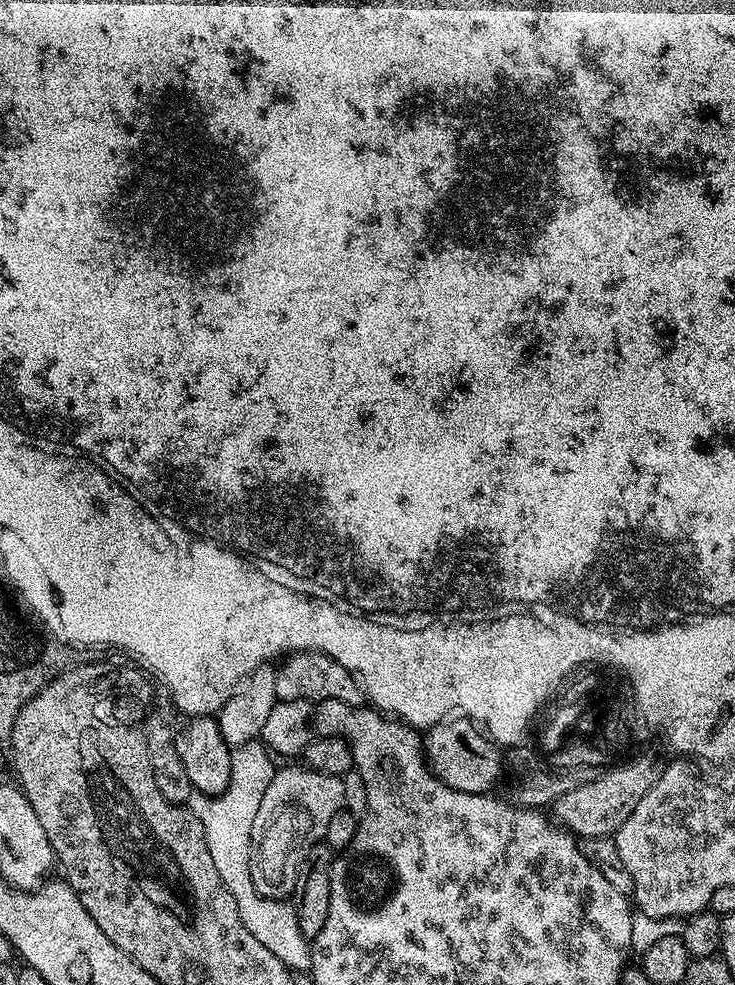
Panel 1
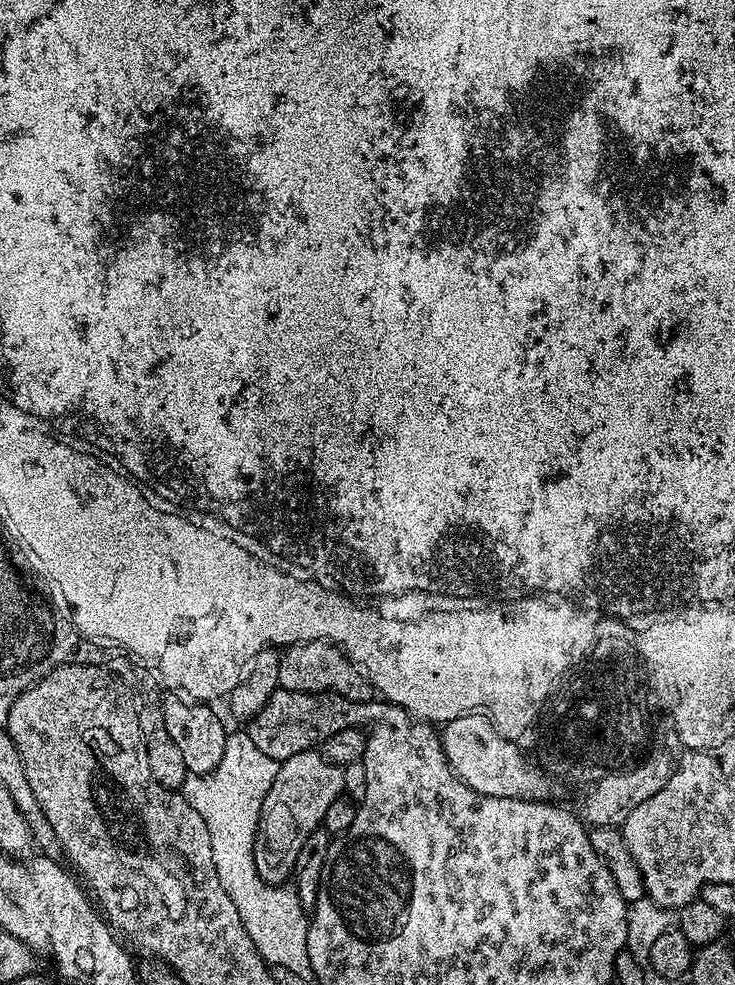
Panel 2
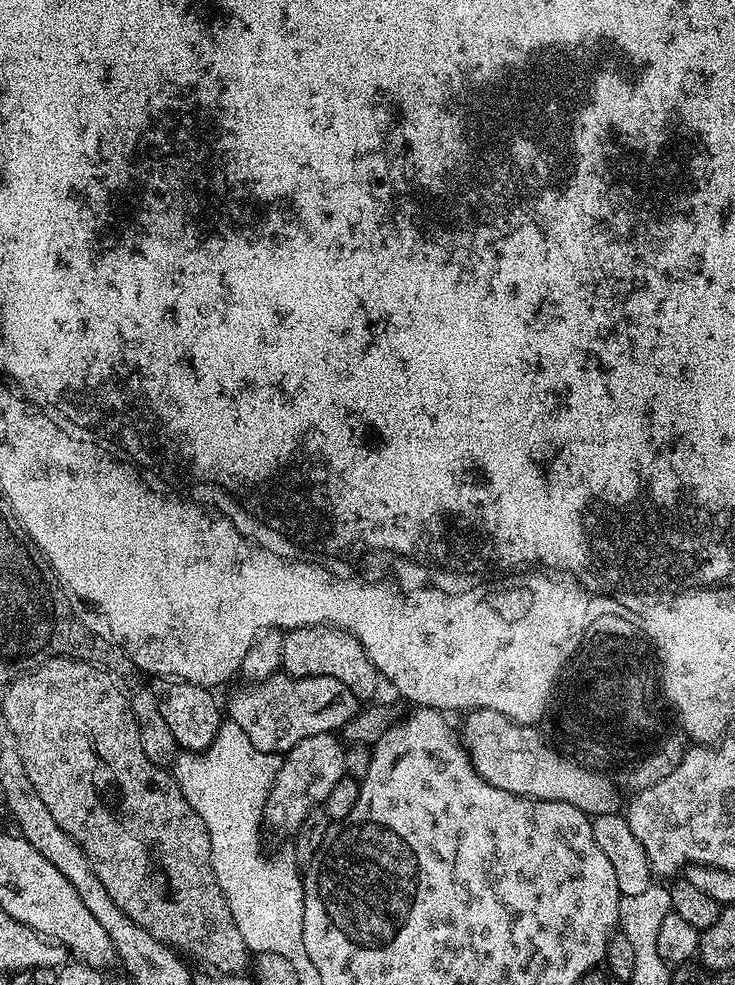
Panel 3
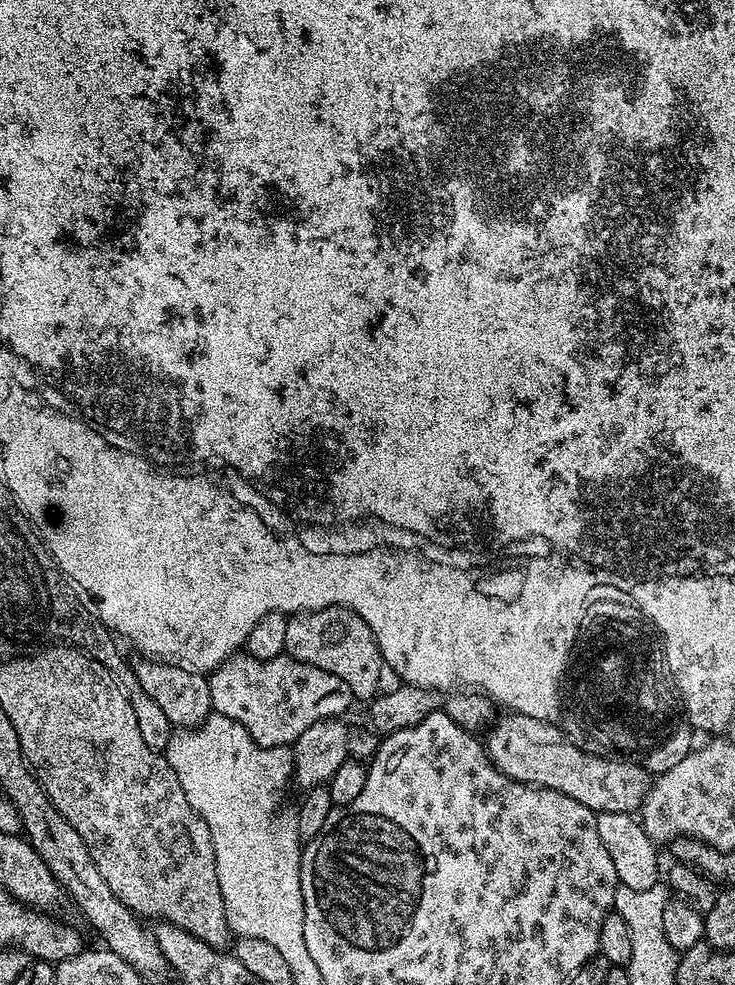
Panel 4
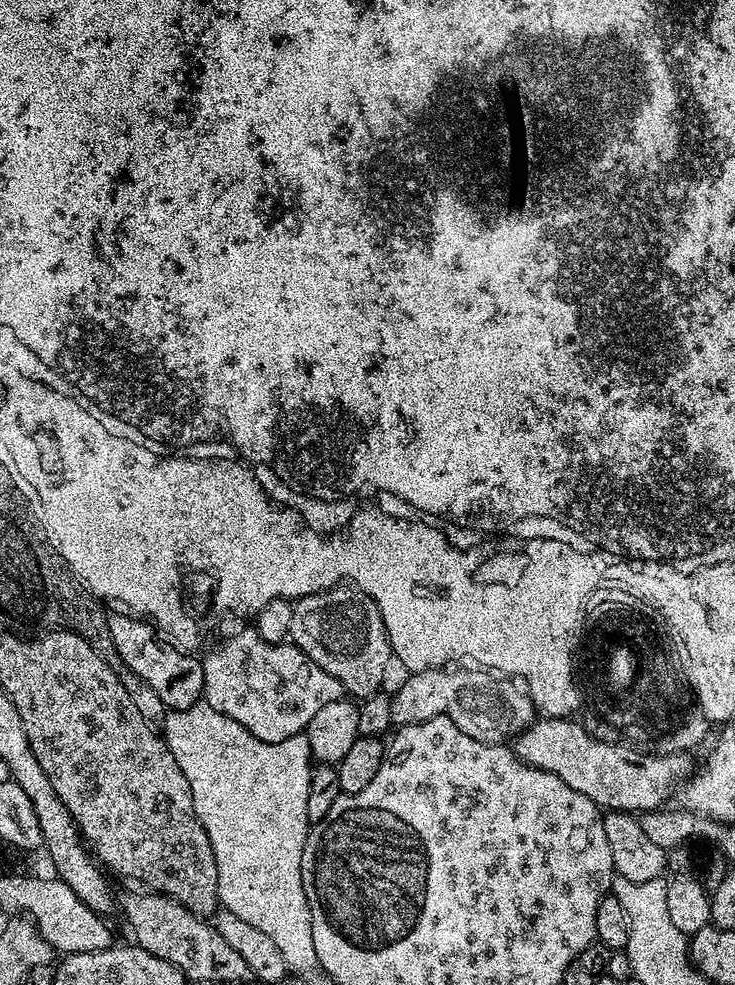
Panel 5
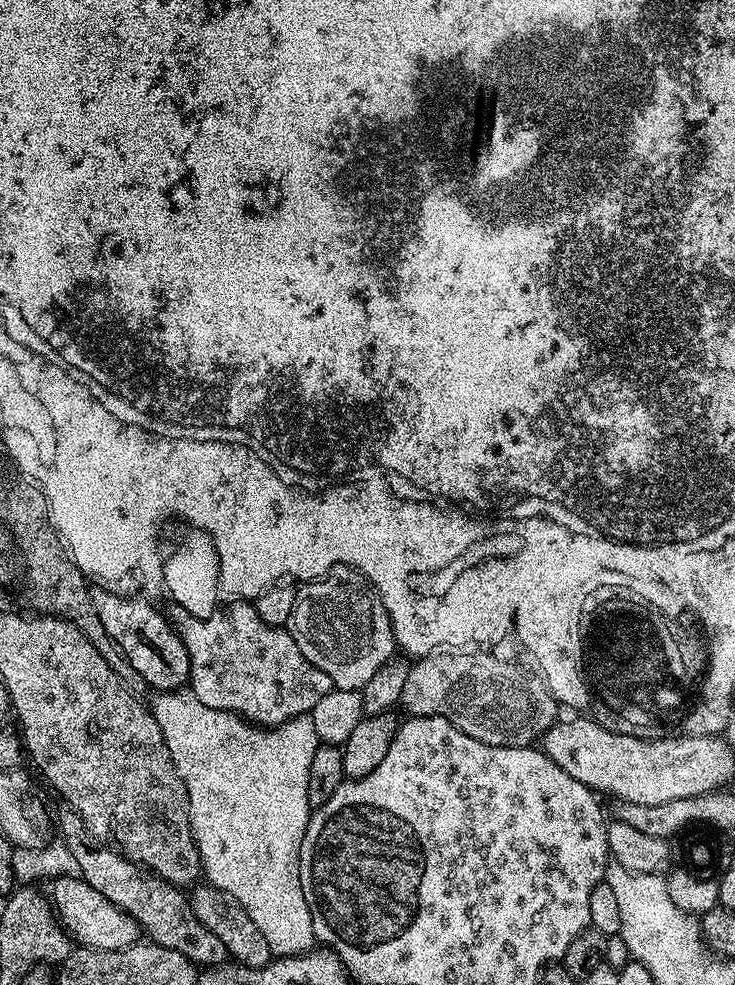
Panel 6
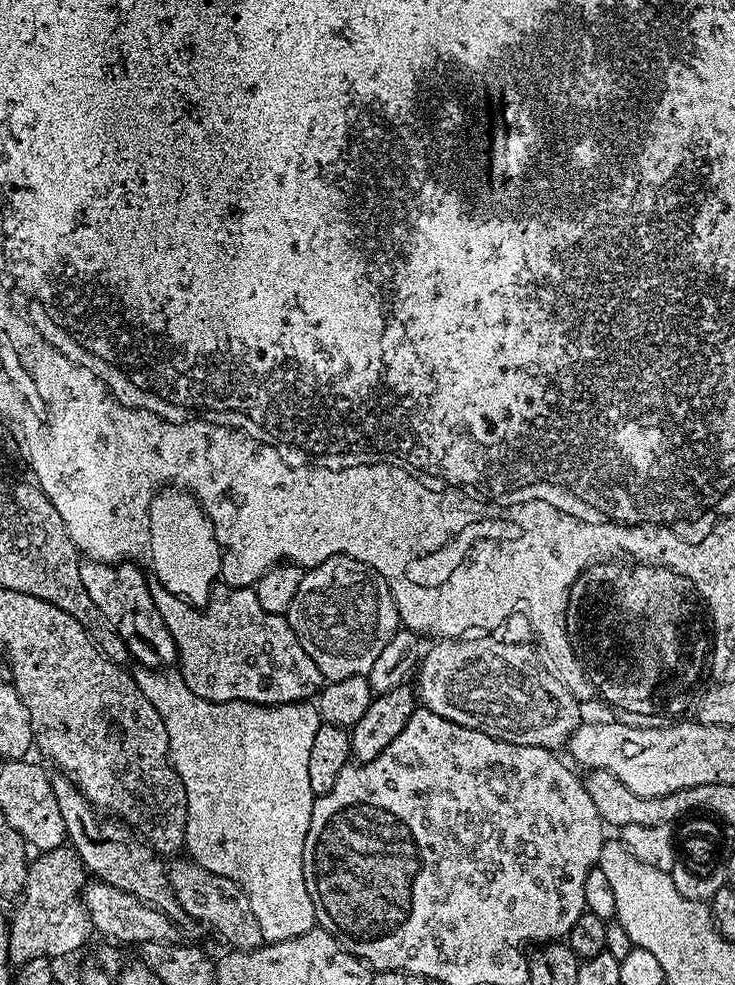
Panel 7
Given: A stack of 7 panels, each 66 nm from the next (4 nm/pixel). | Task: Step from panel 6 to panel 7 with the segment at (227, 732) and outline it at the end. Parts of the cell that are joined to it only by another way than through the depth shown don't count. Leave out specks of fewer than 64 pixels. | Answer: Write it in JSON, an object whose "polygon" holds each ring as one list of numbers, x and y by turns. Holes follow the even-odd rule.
{"polygon":[[135,669,136,685,158,710,168,735,168,754,186,790,186,852,200,867,230,878,250,898,265,942,286,942,317,927,314,902,306,890,304,851,314,797,310,790,310,746,321,726,320,709,311,699,293,704,210,702,198,698,176,670]]}

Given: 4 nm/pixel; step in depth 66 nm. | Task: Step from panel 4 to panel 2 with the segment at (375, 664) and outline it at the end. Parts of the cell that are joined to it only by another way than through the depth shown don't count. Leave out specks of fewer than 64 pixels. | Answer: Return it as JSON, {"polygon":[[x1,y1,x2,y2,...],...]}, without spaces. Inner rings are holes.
{"polygon":[[311,640,308,644,294,644,283,649,278,666,280,688,291,692,335,694,346,700,368,702,373,699,372,681,348,659,346,653,331,642]]}

